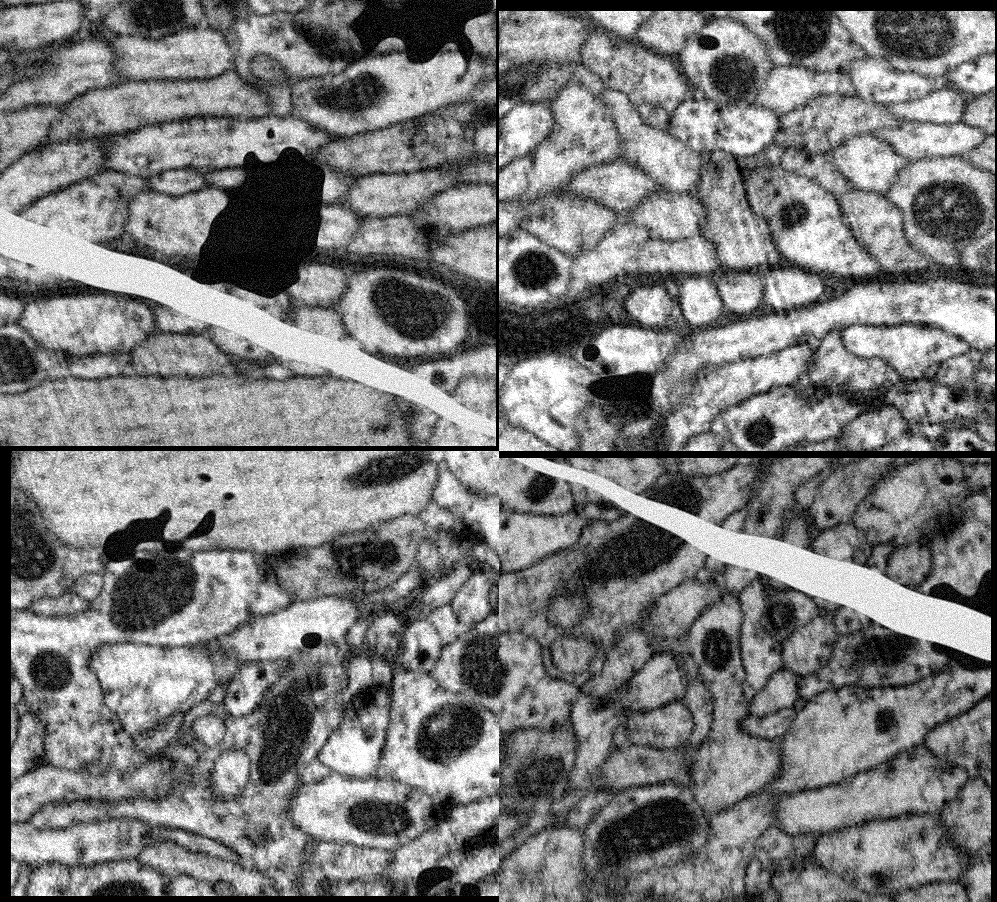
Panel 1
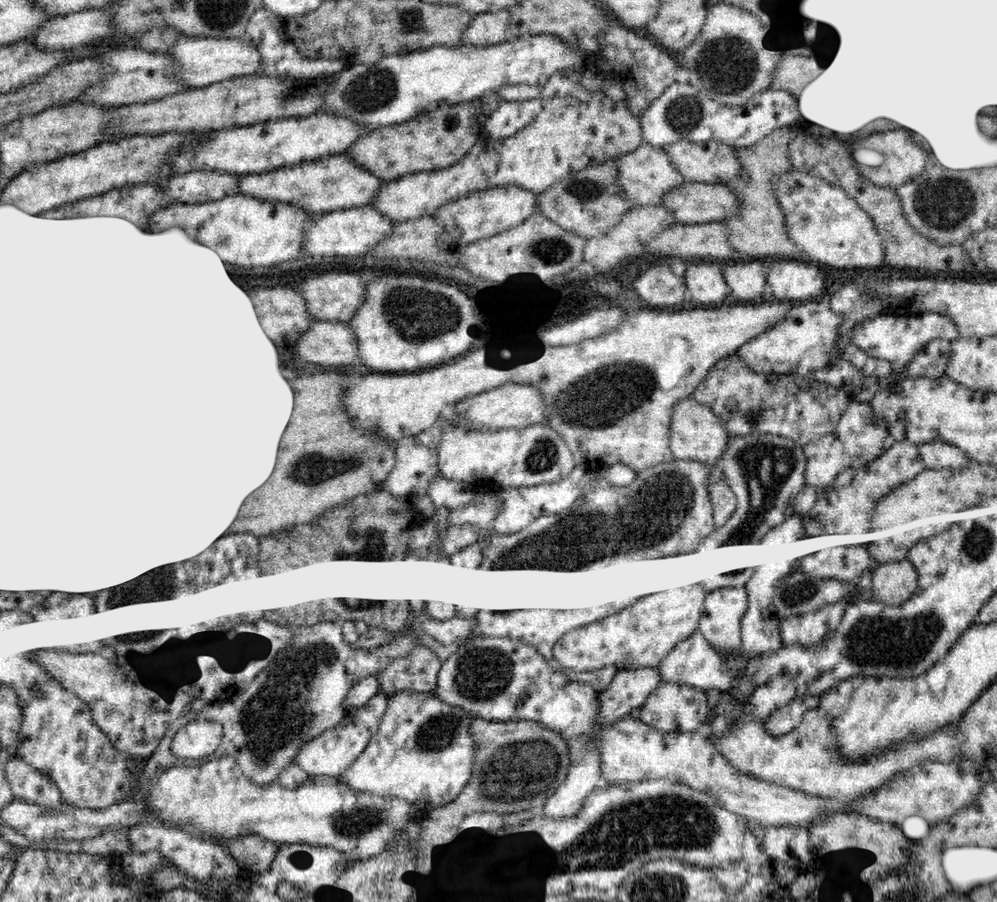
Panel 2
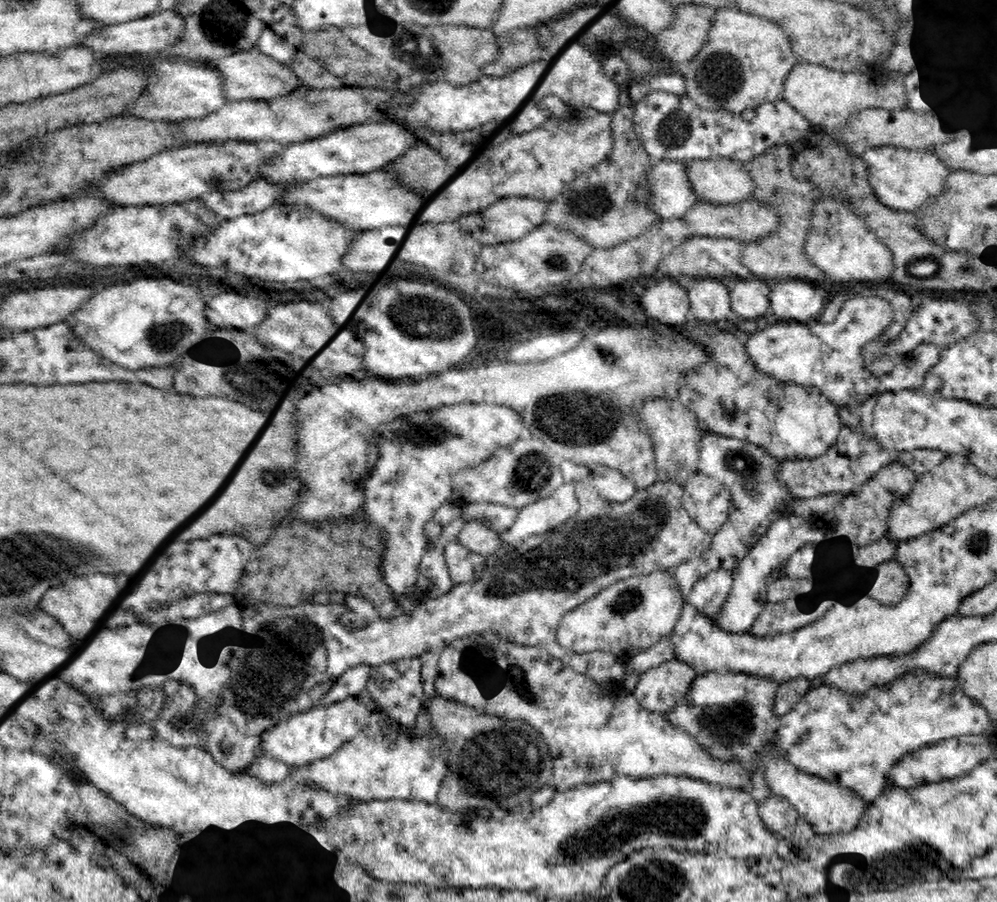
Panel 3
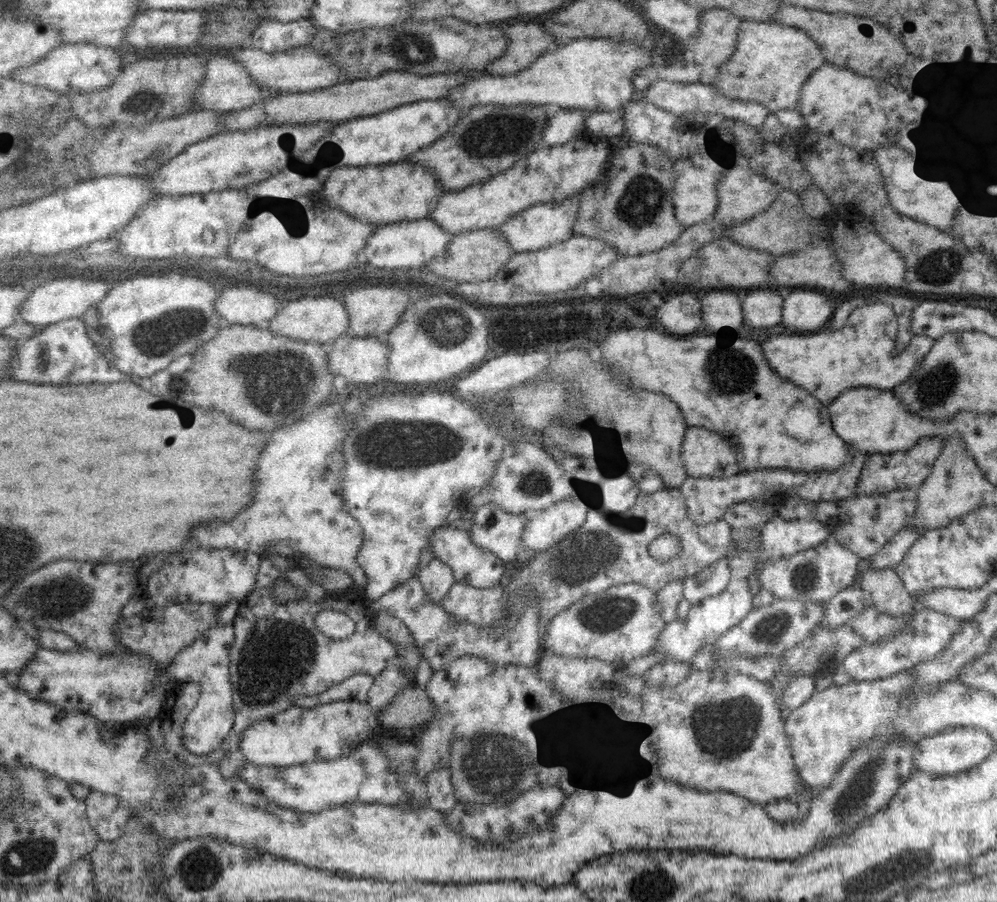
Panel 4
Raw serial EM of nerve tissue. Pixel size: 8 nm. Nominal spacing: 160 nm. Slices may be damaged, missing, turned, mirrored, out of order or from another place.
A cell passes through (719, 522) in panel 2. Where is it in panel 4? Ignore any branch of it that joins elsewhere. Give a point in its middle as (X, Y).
(706, 498)

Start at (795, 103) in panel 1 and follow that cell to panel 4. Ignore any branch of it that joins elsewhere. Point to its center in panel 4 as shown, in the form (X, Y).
(864, 113)

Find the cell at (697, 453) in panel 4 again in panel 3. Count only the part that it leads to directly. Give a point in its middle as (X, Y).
(757, 497)

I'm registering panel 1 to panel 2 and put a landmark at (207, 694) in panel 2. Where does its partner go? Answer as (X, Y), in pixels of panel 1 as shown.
(213, 683)

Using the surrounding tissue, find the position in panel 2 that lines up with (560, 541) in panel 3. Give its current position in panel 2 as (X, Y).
(562, 526)

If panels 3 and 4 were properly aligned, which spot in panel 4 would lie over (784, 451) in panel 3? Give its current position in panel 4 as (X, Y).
(787, 453)

